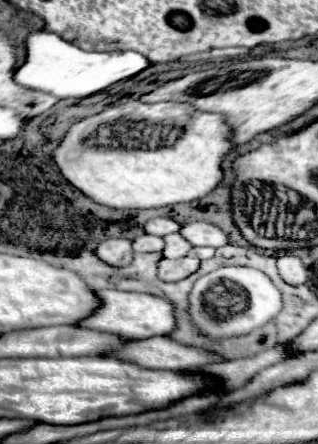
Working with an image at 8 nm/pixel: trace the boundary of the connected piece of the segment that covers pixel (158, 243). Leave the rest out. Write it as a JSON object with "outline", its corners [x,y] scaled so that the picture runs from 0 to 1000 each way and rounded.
{"outline":[[[453,525],[453,529],[440,529],[415,543],[415,561],[440,565],[440,570],[447,565],[503,565],[509,556],[516,556],[516,543],[503,534],[484,534],[484,529],[465,529],[465,525]]]}

